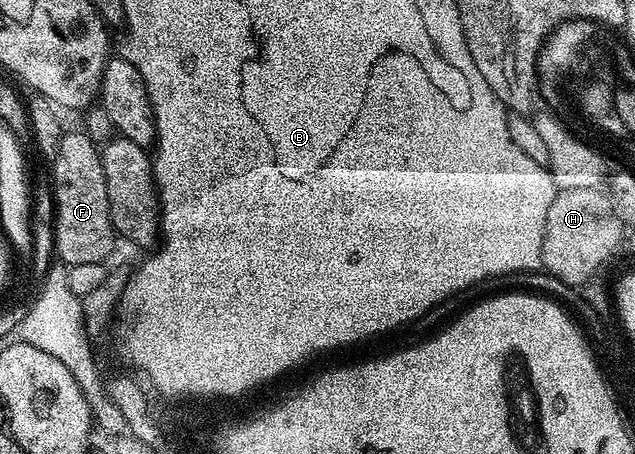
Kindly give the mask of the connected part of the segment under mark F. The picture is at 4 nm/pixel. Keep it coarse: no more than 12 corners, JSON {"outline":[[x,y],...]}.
{"outline":[[82,130],[58,145],[54,252],[107,261],[118,237],[100,148]]}

